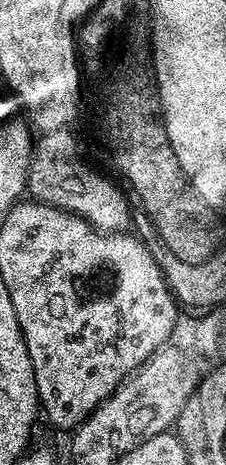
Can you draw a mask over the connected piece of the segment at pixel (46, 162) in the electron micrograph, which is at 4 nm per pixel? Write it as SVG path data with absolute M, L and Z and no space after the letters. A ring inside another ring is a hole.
M67 128L50 130L35 142L27 192L42 205L53 205L56 209L77 213L82 220L103 232L119 233L127 230L128 201L123 191L114 182L107 181L102 174L95 173L80 158L80 145L74 134Z

